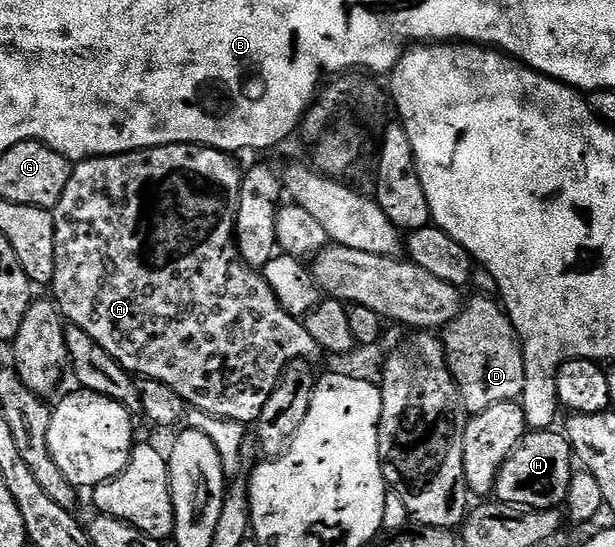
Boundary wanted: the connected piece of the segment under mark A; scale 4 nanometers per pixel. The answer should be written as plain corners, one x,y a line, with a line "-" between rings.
169,143
163,147
145,147
142,151
125,151
123,155
104,155
93,159
81,160
71,170
68,185
64,189
60,201
52,209
54,212
54,228
56,229
56,269
54,270
54,282
52,284
52,290
54,290
52,299
63,320
70,322
71,319
86,334
85,338
89,342
99,347
104,353
111,355
124,370
130,372
131,376
141,377
142,379
155,379
164,385
168,385
182,398
183,404
189,405
195,411
202,411
205,415
214,415
218,419
231,419
234,423
249,425
249,423
253,424
257,420
260,409
264,409
264,401
268,401
268,397
276,389
278,380
282,378
287,367
291,366
295,361
310,361
306,359
316,358
317,355
320,355
320,348
316,341
312,341
305,322
290,316
277,303
277,297
273,295
263,276
239,261
238,252
234,246
233,234
234,214
238,212
238,194
240,193
243,172
241,170
238,171
237,165
230,159
233,158
225,151
217,151
211,147
199,147
196,143

